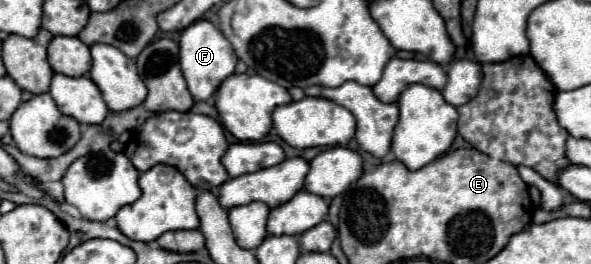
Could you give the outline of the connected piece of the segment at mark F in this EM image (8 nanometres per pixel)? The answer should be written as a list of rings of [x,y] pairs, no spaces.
[[[199,19],[181,31],[179,49],[181,49],[179,51],[179,65],[181,65],[187,87],[189,87],[195,101],[211,99],[213,93],[217,91],[217,87],[221,85],[221,81],[225,77],[233,75],[233,71],[235,71],[237,55],[233,53],[233,47],[229,45],[229,41],[225,41],[225,35],[221,33],[221,29],[207,19]]]

